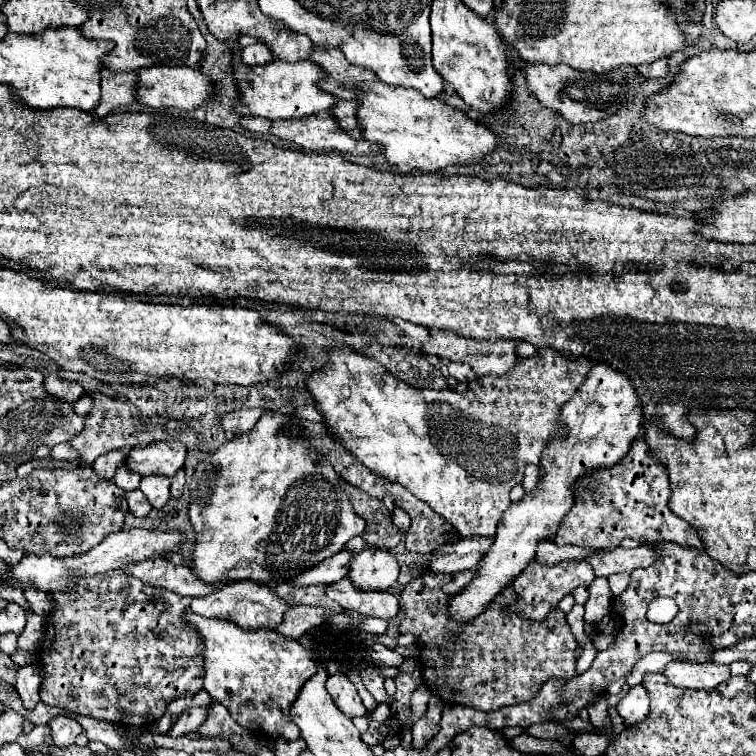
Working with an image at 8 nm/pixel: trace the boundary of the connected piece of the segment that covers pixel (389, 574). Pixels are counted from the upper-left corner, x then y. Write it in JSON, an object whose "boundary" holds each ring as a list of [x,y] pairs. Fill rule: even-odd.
{"boundary":[[[365,549],[353,557],[347,579],[361,591],[387,591],[399,575],[399,565],[389,551]]]}

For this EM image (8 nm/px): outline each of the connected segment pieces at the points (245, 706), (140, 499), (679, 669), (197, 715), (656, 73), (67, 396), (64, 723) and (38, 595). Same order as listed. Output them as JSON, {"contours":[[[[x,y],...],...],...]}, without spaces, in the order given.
{"contours":[[[[189,615],[189,623],[193,623],[193,627],[197,627],[205,639],[205,691],[211,695],[211,699],[225,705],[241,727],[269,737],[285,737],[295,741],[299,737],[299,727],[293,723],[289,707],[297,699],[301,687],[317,673],[313,655],[301,643],[281,639],[275,631],[241,631],[241,627],[233,623],[205,619],[201,615]]],[[[129,491],[125,493],[125,499],[129,503],[129,511],[135,515],[135,517],[147,517],[151,507],[149,507],[149,501],[145,499],[145,495],[141,495],[141,491]]],[[[671,661],[663,675],[675,685],[685,689],[715,689],[719,683],[731,677],[727,665],[719,663],[679,663]]],[[[191,707],[191,709],[185,709],[181,715],[179,715],[179,721],[173,725],[173,729],[167,733],[171,737],[181,737],[181,735],[187,735],[191,731],[197,731],[197,727],[207,719],[207,707]]],[[[661,57],[661,59],[653,61],[653,63],[639,65],[637,69],[639,69],[639,73],[641,73],[643,77],[647,77],[647,79],[659,79],[659,77],[665,77],[665,75],[669,73],[669,59]]],[[[47,375],[45,381],[43,381],[43,387],[49,395],[53,395],[53,397],[65,401],[65,403],[75,403],[83,395],[83,387],[79,383],[55,379],[55,375]]],[[[59,715],[55,717],[51,723],[51,735],[53,735],[53,741],[57,747],[69,747],[75,743],[75,739],[83,733],[83,727],[71,719],[71,717],[65,717],[65,715]]],[[[27,589],[27,591],[23,591],[23,595],[25,595],[27,603],[31,605],[31,611],[47,619],[49,611],[53,609],[51,607],[51,593],[45,593],[45,591],[39,591],[39,589]]]]}

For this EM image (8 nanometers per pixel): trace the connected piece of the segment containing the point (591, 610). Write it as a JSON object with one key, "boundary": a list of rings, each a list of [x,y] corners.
{"boundary":[[[593,579],[589,585],[589,601],[585,603],[585,633],[597,631],[601,619],[611,611],[611,589],[607,579]]]}

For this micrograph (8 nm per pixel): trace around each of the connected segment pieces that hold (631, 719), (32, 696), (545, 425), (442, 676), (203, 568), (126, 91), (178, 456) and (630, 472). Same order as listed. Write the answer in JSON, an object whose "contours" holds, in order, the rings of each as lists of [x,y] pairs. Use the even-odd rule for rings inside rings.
{"contours":[[[[643,685],[629,689],[629,693],[619,701],[617,713],[627,725],[635,725],[649,717],[649,695],[643,689]]],[[[29,665],[29,667],[21,667],[17,671],[17,693],[23,701],[23,707],[27,711],[35,709],[37,701],[39,701],[39,685],[41,685],[41,673],[37,667]]],[[[333,347],[329,353],[331,363],[325,367],[325,373],[315,373],[309,377],[309,391],[313,391],[313,397],[317,399],[317,407],[325,417],[325,425],[329,427],[329,431],[333,431],[337,435],[337,439],[373,473],[381,475],[387,481],[399,483],[405,489],[409,489],[417,499],[425,501],[433,511],[437,511],[445,521],[449,521],[461,537],[493,537],[493,531],[497,531],[497,519],[501,519],[505,507],[509,507],[511,499],[509,499],[509,491],[523,481],[523,469],[527,463],[537,465],[541,461],[541,447],[545,447],[545,443],[549,441],[549,435],[553,431],[557,431],[557,411],[575,395],[577,387],[585,381],[591,363],[589,359],[565,359],[561,355],[557,355],[557,351],[553,349],[539,349],[533,357],[521,357],[519,363],[515,365],[515,369],[507,371],[501,377],[495,375],[485,375],[483,377],[483,385],[479,385],[477,381],[469,383],[469,391],[465,395],[457,393],[457,391],[413,391],[413,387],[405,387],[405,383],[401,383],[399,379],[393,379],[389,375],[389,371],[385,371],[383,365],[379,365],[377,361],[371,361],[371,357],[359,355],[355,351],[351,351],[349,347]]],[[[461,571],[457,575],[421,575],[413,579],[403,591],[401,591],[401,603],[403,603],[403,619],[401,619],[401,633],[413,633],[419,637],[417,645],[421,647],[421,669],[435,667],[437,677],[429,679],[425,675],[425,685],[445,703],[459,703],[469,705],[481,711],[495,711],[505,705],[519,705],[529,699],[533,699],[541,685],[549,679],[571,679],[575,675],[575,649],[577,641],[565,621],[565,613],[561,609],[553,609],[541,623],[529,623],[529,619],[521,619],[519,615],[507,613],[509,603],[513,603],[513,587],[509,585],[503,593],[499,593],[489,609],[481,613],[481,617],[473,619],[469,625],[455,623],[447,615],[447,601],[455,595],[455,591],[461,591],[469,581],[473,579],[473,571]],[[459,631],[461,641],[445,641],[445,633]]],[[[265,413],[249,433],[223,443],[197,465],[189,505],[189,521],[195,531],[191,569],[197,579],[205,583],[249,579],[261,585],[291,581],[305,569],[339,553],[349,539],[365,533],[367,521],[353,511],[347,493],[339,491],[339,475],[329,459],[309,441],[283,435],[287,421],[289,415]]],[[[101,71],[101,99],[99,105],[91,111],[95,117],[105,117],[111,111],[133,105],[133,79],[135,73],[115,73],[115,71]]],[[[157,441],[145,449],[133,449],[129,453],[127,467],[139,475],[163,475],[173,477],[185,465],[187,447],[179,441]]],[[[637,437],[629,455],[611,467],[609,471],[597,471],[597,475],[585,475],[577,483],[577,503],[573,511],[563,519],[559,535],[553,539],[557,545],[579,545],[589,549],[613,549],[623,539],[631,537],[643,545],[657,541],[673,541],[683,547],[695,547],[705,551],[703,539],[687,521],[679,519],[669,509],[669,477],[667,467],[655,461],[649,453],[649,445],[643,437]]]]}

